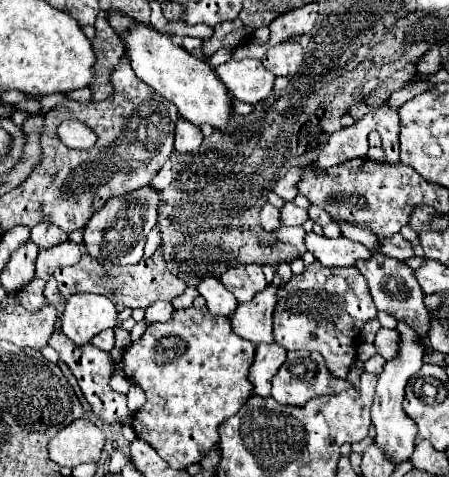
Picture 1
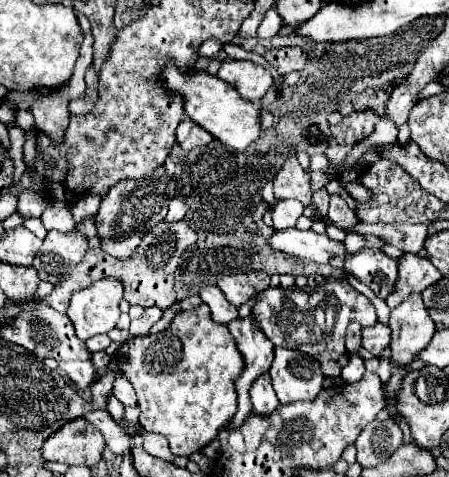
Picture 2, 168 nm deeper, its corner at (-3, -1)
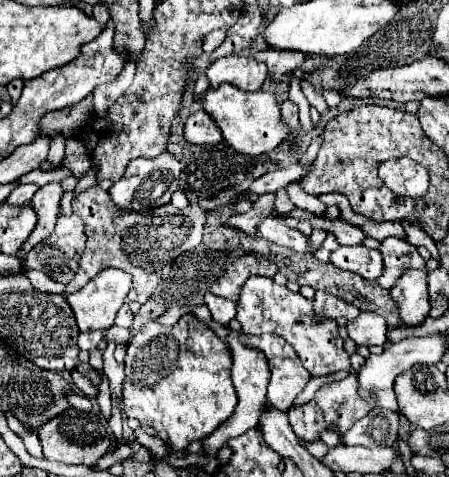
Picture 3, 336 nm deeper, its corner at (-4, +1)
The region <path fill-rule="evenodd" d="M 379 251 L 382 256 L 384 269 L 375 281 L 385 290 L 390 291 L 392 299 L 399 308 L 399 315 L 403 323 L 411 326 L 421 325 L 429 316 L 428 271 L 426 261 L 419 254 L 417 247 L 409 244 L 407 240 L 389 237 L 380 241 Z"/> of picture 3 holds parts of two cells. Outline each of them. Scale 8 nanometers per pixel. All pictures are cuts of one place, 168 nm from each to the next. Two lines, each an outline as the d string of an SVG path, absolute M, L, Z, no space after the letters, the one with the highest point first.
M389 237L381 240L379 251L384 269L375 282L385 290L390 291L405 270L426 268L426 261L419 254L417 247L405 239Z
M410 268L398 277L397 283L390 288L390 295L399 308L399 315L403 323L411 326L421 325L429 316L431 306L429 304L428 271L426 269Z

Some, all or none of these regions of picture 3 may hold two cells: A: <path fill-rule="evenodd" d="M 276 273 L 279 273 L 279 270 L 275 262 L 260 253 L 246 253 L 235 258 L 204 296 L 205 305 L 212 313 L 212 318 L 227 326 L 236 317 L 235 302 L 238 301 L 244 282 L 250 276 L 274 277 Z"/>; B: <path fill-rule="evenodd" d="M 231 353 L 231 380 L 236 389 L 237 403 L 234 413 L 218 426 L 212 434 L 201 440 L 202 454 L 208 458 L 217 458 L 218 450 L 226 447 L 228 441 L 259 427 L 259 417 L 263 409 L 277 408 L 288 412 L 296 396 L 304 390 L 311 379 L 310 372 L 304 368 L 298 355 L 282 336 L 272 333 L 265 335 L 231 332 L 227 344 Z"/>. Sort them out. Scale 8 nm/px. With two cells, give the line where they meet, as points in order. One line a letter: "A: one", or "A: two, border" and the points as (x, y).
A: two, border (209, 291), (215, 295), (231, 299), (234, 302)
B: two, border (239, 333), (237, 339), (240, 342), (257, 349), (265, 358), (269, 370), (266, 407)

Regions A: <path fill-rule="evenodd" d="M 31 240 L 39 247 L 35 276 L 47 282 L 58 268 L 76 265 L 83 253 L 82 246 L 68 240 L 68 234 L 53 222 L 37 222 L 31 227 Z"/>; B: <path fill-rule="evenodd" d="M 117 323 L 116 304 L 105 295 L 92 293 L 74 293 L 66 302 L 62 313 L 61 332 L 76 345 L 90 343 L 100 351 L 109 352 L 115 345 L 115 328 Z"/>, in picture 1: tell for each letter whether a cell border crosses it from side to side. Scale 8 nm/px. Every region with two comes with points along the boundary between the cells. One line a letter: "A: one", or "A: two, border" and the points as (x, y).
A: two, border (67, 240), (53, 244), (39, 250)
B: two, border (113, 328), (105, 328), (88, 342)

